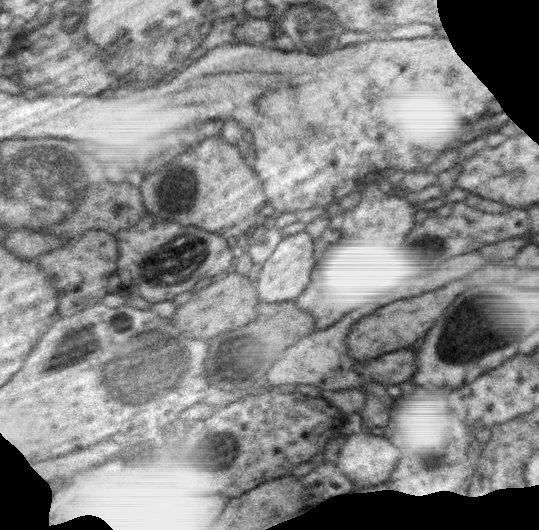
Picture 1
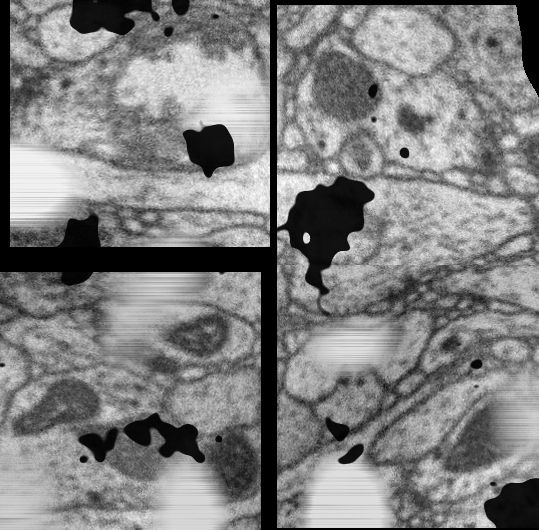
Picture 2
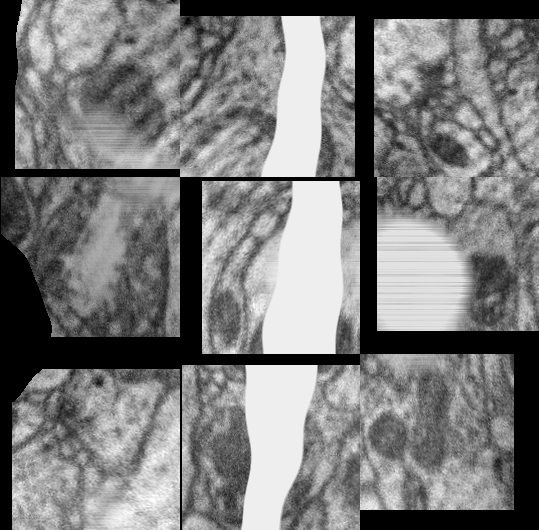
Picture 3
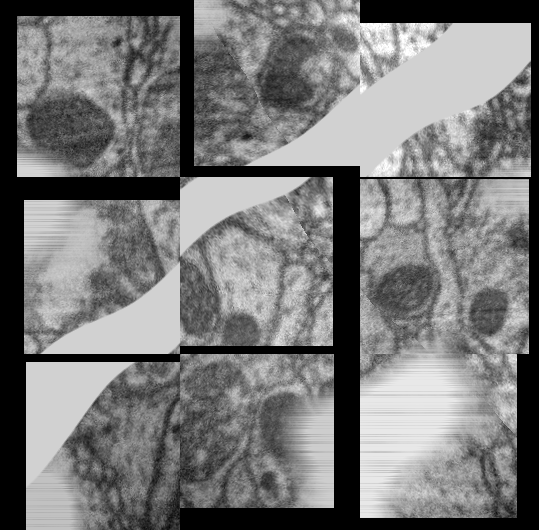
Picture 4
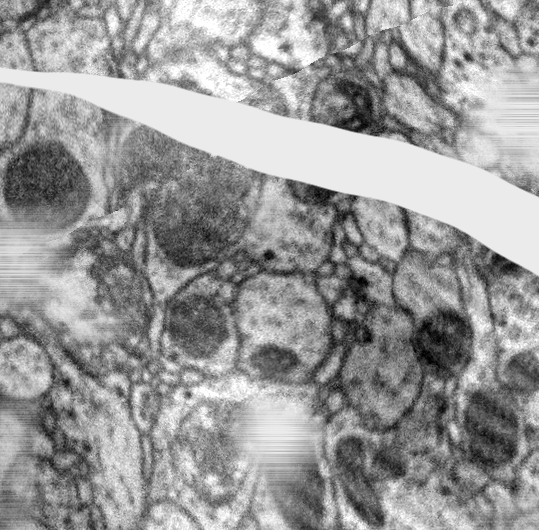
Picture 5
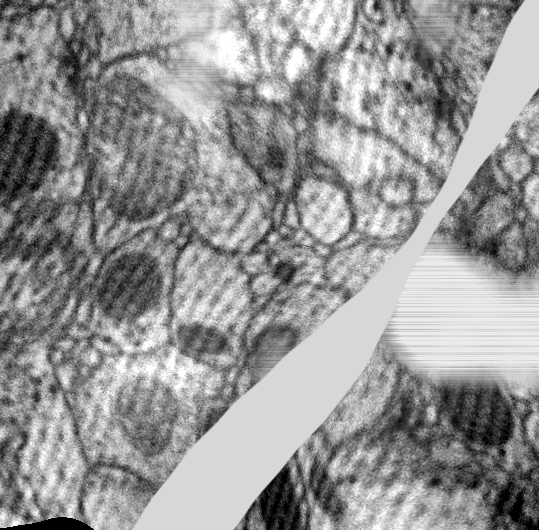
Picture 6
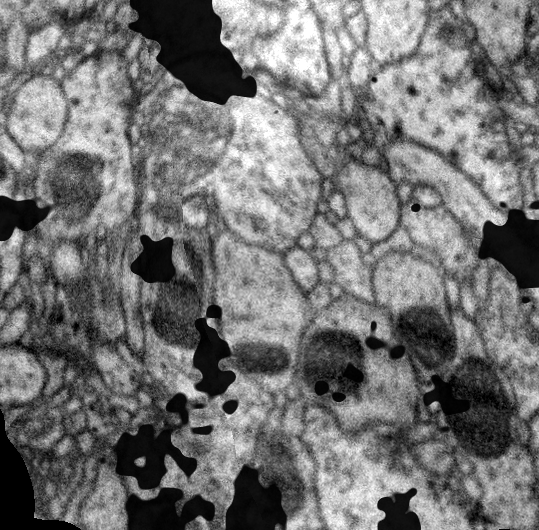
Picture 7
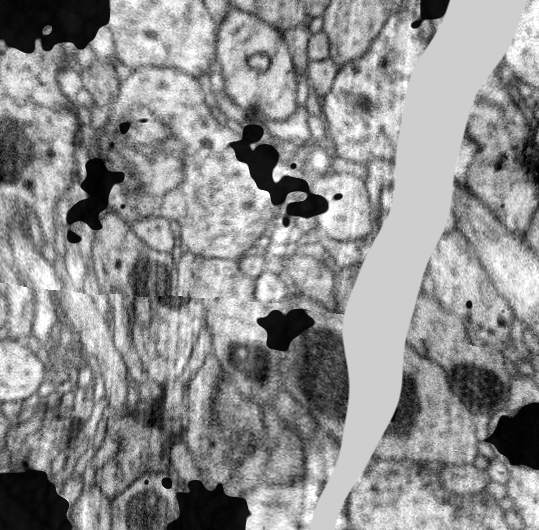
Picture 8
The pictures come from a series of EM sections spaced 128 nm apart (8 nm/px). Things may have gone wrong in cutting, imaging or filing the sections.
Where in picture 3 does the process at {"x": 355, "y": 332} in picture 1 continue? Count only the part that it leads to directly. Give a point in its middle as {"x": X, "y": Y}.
{"x": 523, "y": 116}

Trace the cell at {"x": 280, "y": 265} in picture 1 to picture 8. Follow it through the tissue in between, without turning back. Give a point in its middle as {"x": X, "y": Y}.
{"x": 345, "y": 211}

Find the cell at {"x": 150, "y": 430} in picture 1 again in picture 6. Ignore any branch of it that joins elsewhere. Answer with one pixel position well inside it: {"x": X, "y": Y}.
{"x": 368, "y": 518}

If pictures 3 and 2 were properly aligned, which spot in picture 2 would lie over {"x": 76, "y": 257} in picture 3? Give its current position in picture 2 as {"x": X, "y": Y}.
{"x": 200, "y": 50}

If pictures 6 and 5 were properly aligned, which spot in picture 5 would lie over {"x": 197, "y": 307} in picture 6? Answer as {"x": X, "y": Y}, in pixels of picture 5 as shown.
{"x": 285, "y": 335}

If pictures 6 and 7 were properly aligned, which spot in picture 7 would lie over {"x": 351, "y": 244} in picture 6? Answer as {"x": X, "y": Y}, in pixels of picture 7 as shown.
{"x": 388, "y": 240}

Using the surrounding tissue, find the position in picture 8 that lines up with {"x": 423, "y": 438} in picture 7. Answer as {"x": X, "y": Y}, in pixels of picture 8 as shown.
{"x": 468, "y": 457}

